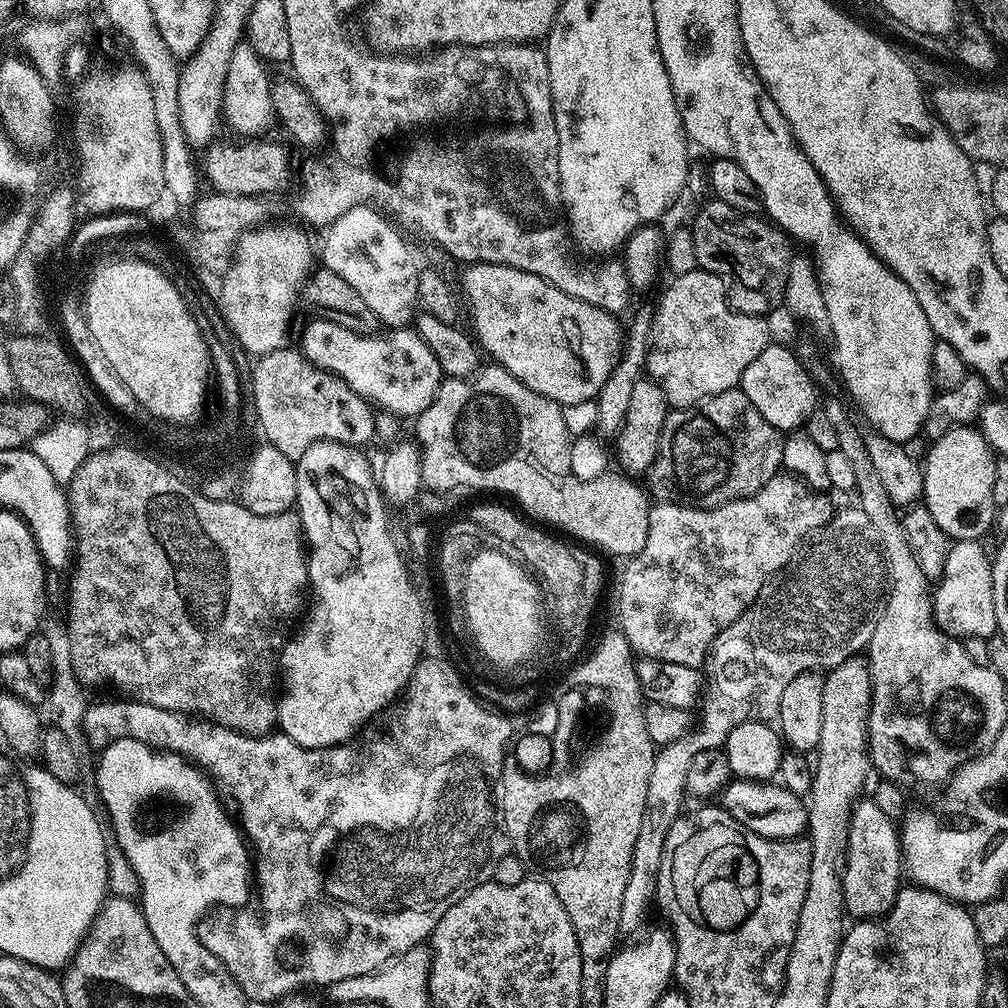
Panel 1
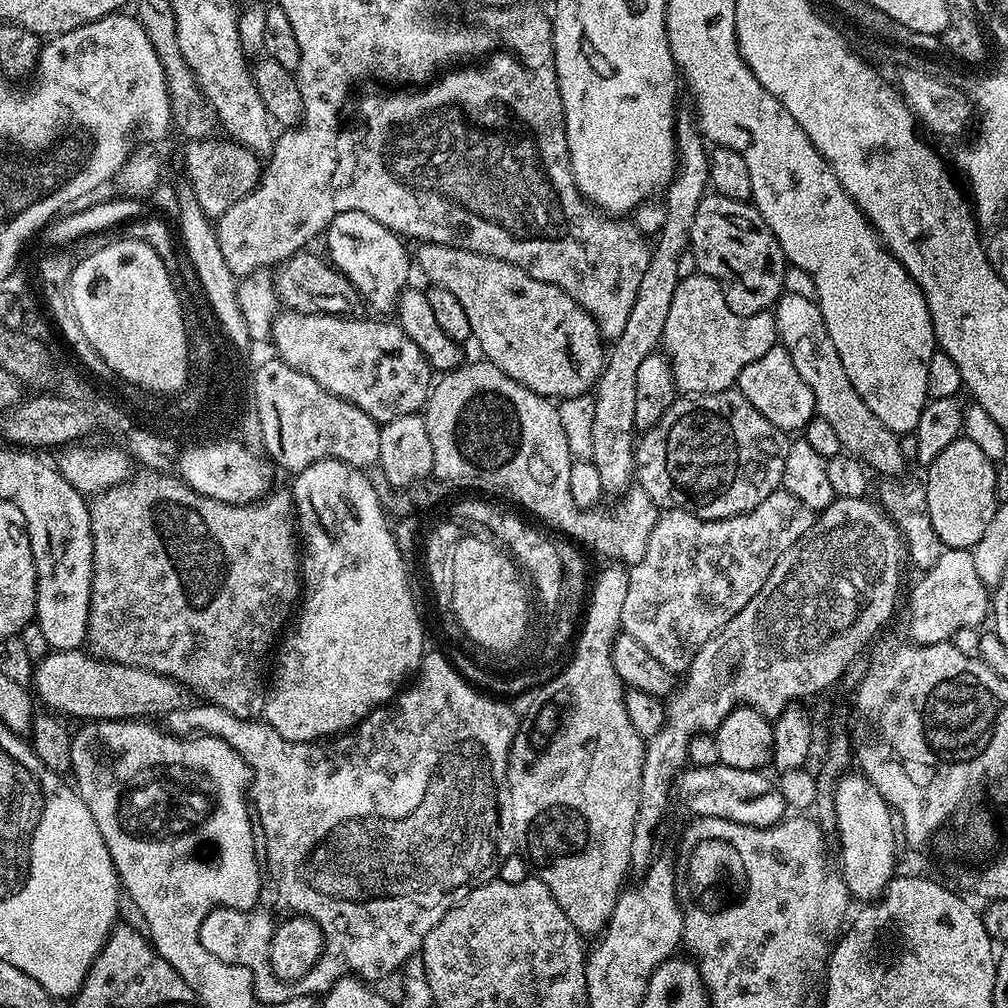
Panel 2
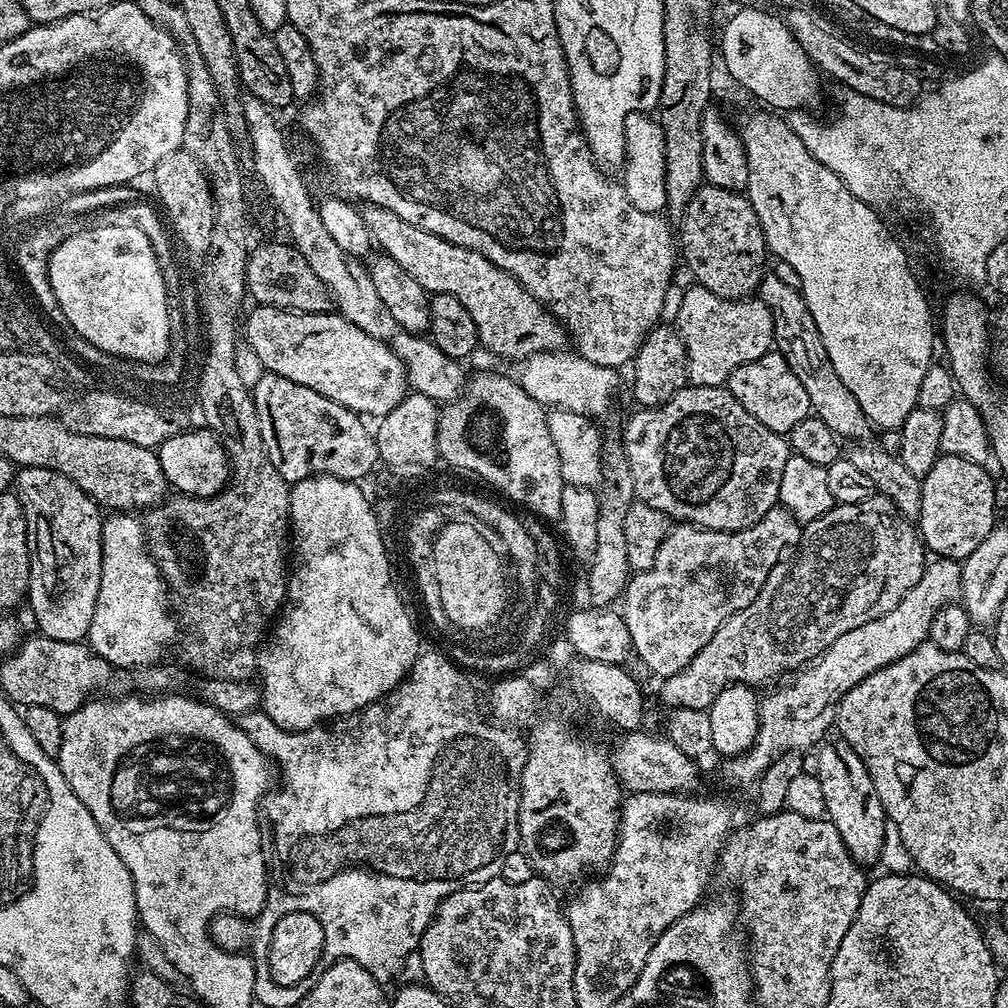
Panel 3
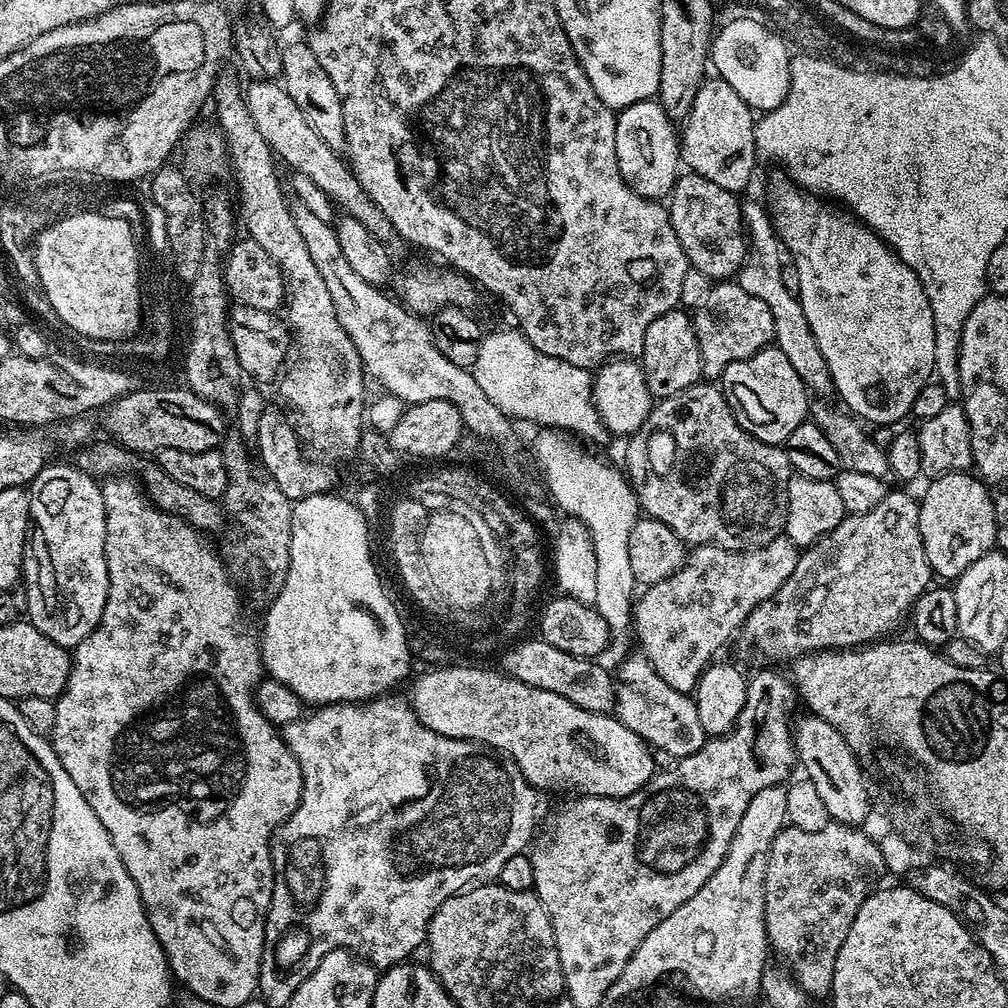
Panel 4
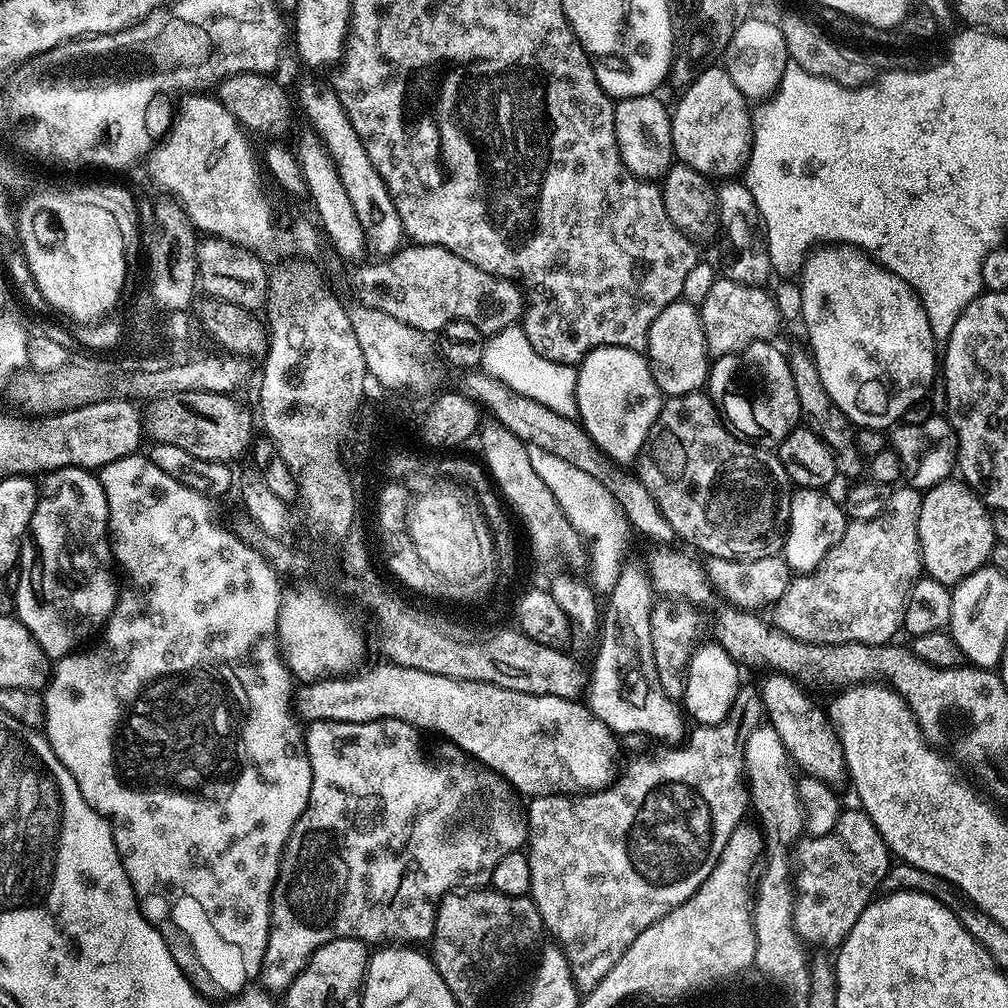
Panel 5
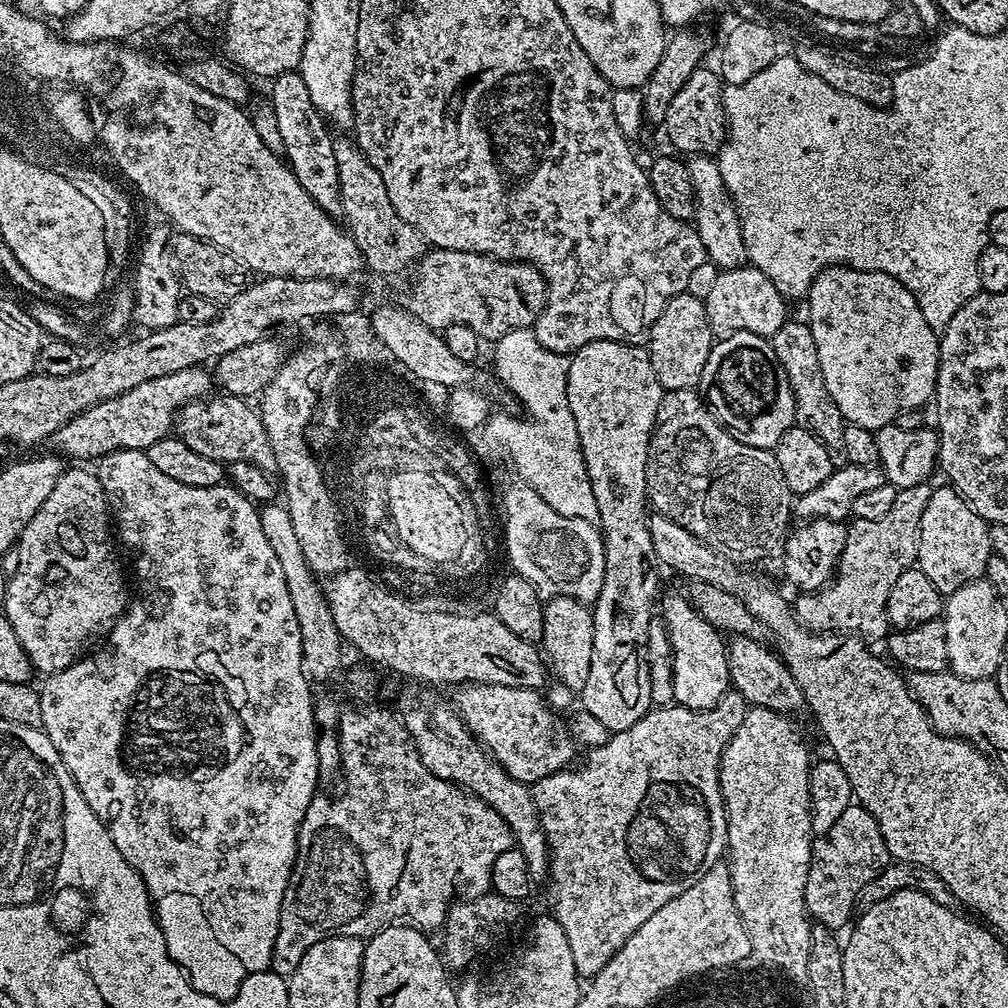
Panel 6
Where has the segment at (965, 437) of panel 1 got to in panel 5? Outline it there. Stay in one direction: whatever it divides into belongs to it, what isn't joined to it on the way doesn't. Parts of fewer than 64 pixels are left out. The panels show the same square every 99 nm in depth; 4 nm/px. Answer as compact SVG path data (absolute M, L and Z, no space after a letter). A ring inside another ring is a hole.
M949 478L936 484L923 493L918 518L918 538L920 539L920 559L922 568L931 579L949 586L955 586L965 580L971 572L985 567L989 563L992 548L997 538L992 529L992 517L983 500L960 478Z

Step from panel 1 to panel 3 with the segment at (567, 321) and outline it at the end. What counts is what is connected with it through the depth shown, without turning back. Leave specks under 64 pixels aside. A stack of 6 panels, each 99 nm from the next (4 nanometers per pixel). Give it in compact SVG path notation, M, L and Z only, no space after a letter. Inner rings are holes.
M365 203L359 211L362 222L366 222L366 230L370 230L373 245L383 255L394 258L394 262L398 262L398 266L402 266L406 274L418 278L418 283L429 294L454 294L454 298L458 298L458 302L462 302L462 306L470 310L470 318L474 318L474 326L480 335L480 344L491 351L496 358L501 361L504 359L523 362L540 352L554 352L565 347L563 345L566 344L564 325L540 301L535 300L511 274L494 266L494 262L490 262L482 254L469 248L454 246L438 234L430 234L426 230L410 226L410 222L406 222L406 218L398 218L394 210Z

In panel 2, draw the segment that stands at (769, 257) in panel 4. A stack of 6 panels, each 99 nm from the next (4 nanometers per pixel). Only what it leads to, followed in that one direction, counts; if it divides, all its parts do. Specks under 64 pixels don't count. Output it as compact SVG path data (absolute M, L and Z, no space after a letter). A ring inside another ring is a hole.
M785 294L777 300L774 315L779 343L788 351L790 358L794 358L794 366L798 374L802 374L802 382L810 386L816 403L816 415L826 418L826 422L834 426L841 449L847 455L860 457L873 473L881 472L881 477L899 477L906 468L900 436L891 432L879 420L878 414L874 414L874 410L862 402L858 390L854 390L850 378L846 378L842 358L838 358L838 350L834 350L834 342L824 325L819 304L798 294Z

